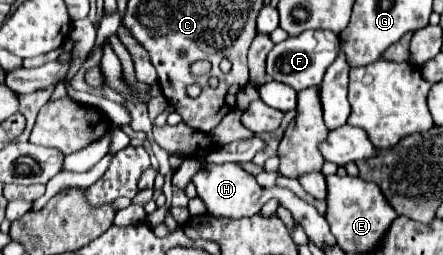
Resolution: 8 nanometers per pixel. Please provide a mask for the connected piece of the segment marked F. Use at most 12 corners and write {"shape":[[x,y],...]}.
{"shape":[[304,31],[266,57],[274,81],[314,87],[340,53],[332,31]]}

